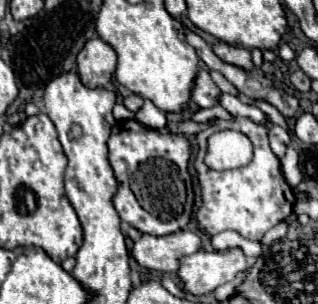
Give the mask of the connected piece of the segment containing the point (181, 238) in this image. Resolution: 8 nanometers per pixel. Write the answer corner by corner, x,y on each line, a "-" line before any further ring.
180,230
168,236
144,234
132,250
136,262
150,272
178,272
180,258
194,254
202,240
192,230

